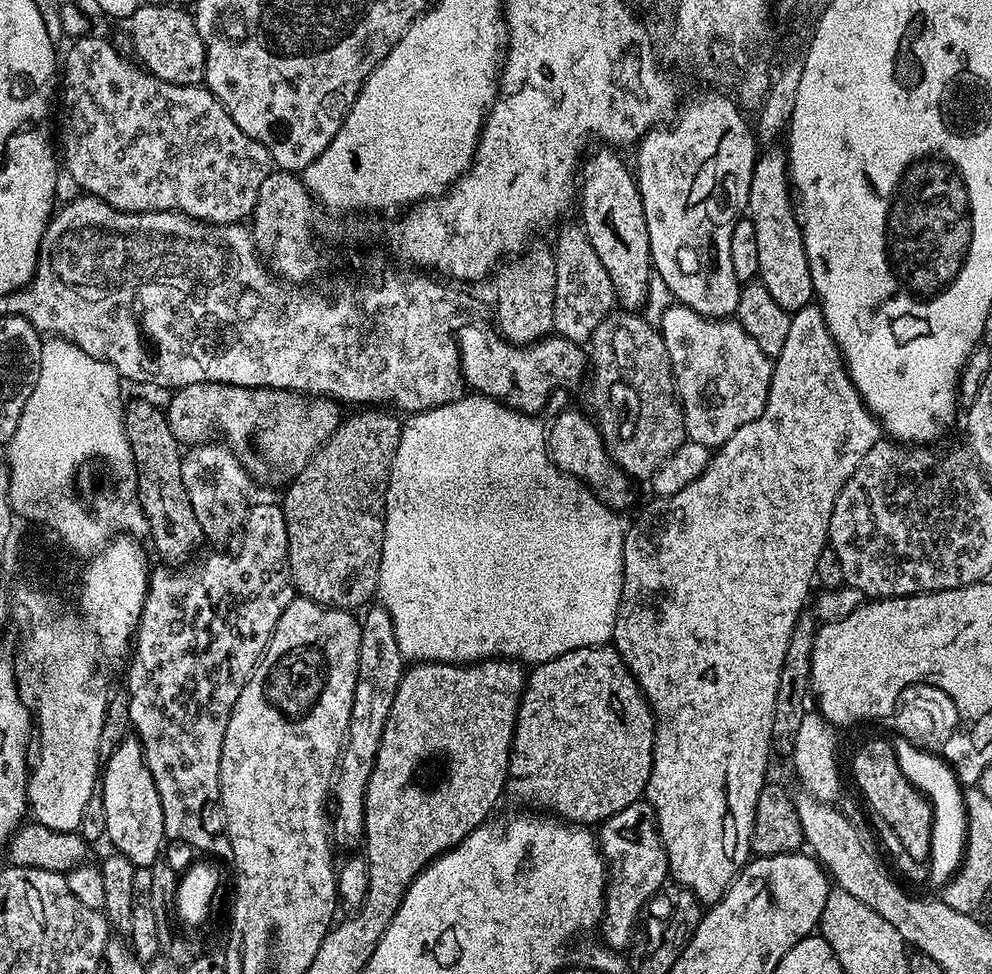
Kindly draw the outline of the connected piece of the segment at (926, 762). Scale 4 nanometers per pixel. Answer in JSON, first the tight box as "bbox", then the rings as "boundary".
{"bbox":[892,737,968,886],"boundary":[[[904,737],[892,742],[898,764],[907,780],[931,802],[931,854],[928,859],[928,880],[936,886],[947,885],[963,863],[967,844],[968,815],[964,804],[964,790],[956,777],[955,769],[937,753],[924,749]]]}

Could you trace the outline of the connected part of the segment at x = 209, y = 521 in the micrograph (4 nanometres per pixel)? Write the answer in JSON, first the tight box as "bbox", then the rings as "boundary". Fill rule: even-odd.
{"bbox":[182,442,250,546],"boundary":[[[201,442],[183,453],[182,483],[190,496],[190,506],[194,506],[198,526],[202,526],[205,541],[217,540],[220,543],[217,545],[224,546],[232,535],[235,537],[245,527],[250,507],[247,492],[250,477],[231,448],[220,442],[212,443]]]}

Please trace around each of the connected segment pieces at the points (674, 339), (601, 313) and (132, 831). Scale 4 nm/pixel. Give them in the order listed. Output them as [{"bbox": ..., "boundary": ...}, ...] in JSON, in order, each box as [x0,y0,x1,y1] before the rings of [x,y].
[{"bbox":[658,302,773,450],"boundary":[[[679,302],[671,306],[673,308],[661,314],[658,327],[666,342],[672,376],[676,379],[676,394],[684,411],[684,431],[687,439],[702,442],[708,449],[715,450],[727,442],[738,426],[746,426],[746,422],[762,414],[772,381],[773,361],[762,354],[758,342],[754,342],[754,338],[742,330],[735,318],[703,316]]]},{"bbox":[554,223,617,345],"boundary":[[[563,223],[558,229],[554,251],[556,254],[556,285],[554,286],[554,332],[555,335],[583,345],[591,341],[598,322],[617,307],[614,286],[606,266],[591,245],[583,225]]]},{"bbox":[102,738,166,868],"boundary":[[[125,738],[122,746],[118,746],[118,750],[114,750],[114,754],[107,757],[106,763],[102,768],[102,792],[104,788],[104,828],[108,831],[108,840],[113,845],[111,846],[115,851],[121,852],[126,858],[130,858],[130,862],[134,862],[137,868],[147,868],[159,861],[160,847],[166,844],[166,837],[164,835],[164,819],[162,818],[162,802],[158,790],[154,786],[154,778],[150,774],[150,770],[144,761],[144,747],[141,746],[139,739]]]}]

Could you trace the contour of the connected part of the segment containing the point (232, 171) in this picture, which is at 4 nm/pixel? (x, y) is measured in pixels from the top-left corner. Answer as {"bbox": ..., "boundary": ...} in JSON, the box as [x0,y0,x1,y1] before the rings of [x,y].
{"bbox":[60,34,270,224],"boundary":[[[87,34],[79,39],[73,39],[68,45],[68,53],[64,56],[64,117],[60,120],[60,144],[64,147],[64,156],[62,152],[63,167],[74,178],[74,182],[78,182],[78,186],[87,195],[96,196],[100,200],[105,200],[110,206],[114,206],[123,212],[181,212],[187,216],[193,216],[195,220],[207,220],[210,224],[238,224],[247,221],[252,215],[252,211],[256,208],[256,199],[258,198],[258,190],[262,186],[262,182],[267,178],[270,171],[270,161],[268,152],[258,142],[254,142],[254,138],[250,138],[246,134],[242,134],[242,130],[238,130],[238,122],[234,122],[234,118],[230,118],[230,114],[222,106],[222,102],[218,102],[218,98],[213,92],[209,92],[207,87],[198,84],[175,84],[174,82],[166,82],[162,78],[158,78],[153,72],[149,72],[147,68],[141,66],[135,59],[123,56],[114,45],[108,40],[103,40],[95,34]]]}

